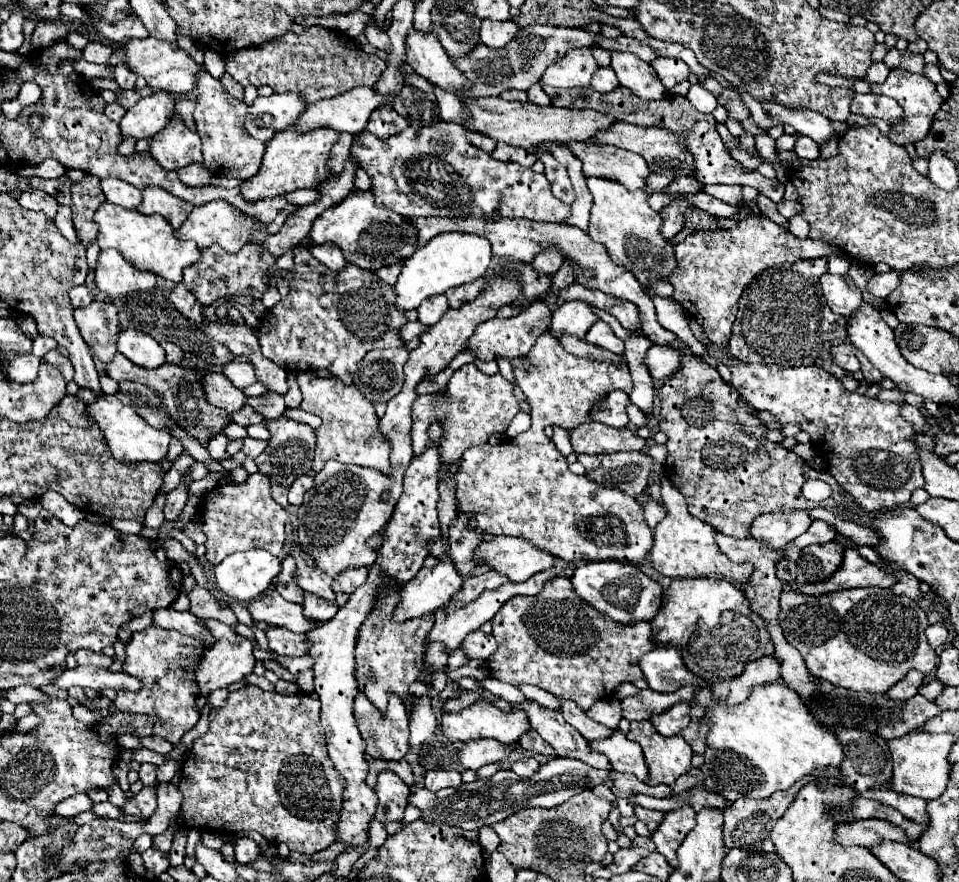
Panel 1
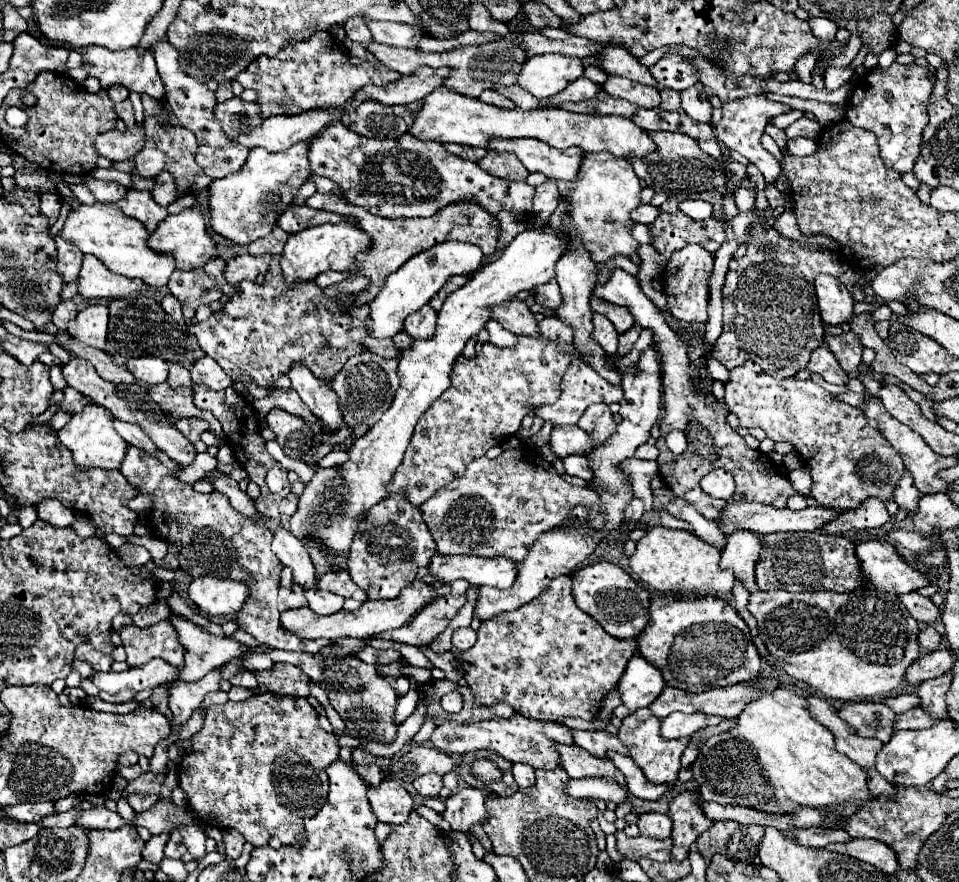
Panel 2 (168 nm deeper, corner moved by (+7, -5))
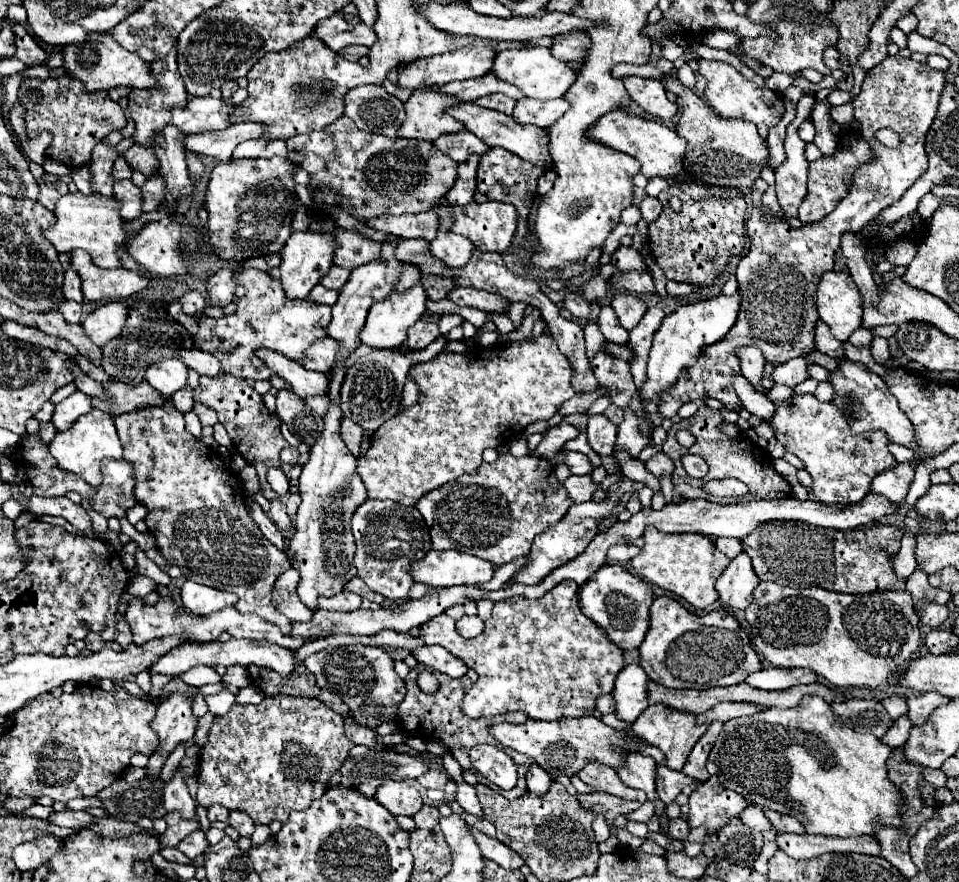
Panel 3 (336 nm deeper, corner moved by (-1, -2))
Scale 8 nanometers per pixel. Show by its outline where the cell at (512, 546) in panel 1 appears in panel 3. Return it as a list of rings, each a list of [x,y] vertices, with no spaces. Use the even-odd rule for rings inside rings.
[[[428,551],[422,559],[414,561],[412,567],[412,577],[416,583],[424,583],[428,587],[452,587],[452,585],[464,585],[464,583],[476,583],[482,585],[492,579],[496,565],[490,561],[478,559],[468,553],[460,551]]]

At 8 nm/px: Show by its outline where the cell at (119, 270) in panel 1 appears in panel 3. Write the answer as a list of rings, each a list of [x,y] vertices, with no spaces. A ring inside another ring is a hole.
[[[74,249],[68,253],[68,257],[70,257],[70,267],[82,279],[82,293],[88,301],[130,297],[148,285],[148,279],[124,267],[118,269],[96,267],[84,249]]]

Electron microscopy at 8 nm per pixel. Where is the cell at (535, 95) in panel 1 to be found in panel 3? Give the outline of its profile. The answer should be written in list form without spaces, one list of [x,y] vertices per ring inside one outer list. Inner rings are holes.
[[[492,73],[484,75],[484,77],[476,77],[476,79],[466,79],[466,81],[452,81],[448,85],[438,85],[438,87],[424,87],[424,89],[432,89],[450,97],[458,97],[458,101],[476,101],[478,97],[490,95],[490,93],[504,93],[512,99],[522,99],[524,95],[514,89],[510,83],[506,81],[498,81]]]

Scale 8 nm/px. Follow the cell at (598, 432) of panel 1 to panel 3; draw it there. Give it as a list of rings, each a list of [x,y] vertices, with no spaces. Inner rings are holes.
[[[562,421],[560,425],[550,427],[550,429],[544,433],[544,437],[542,437],[542,441],[538,443],[536,451],[538,451],[544,459],[550,459],[550,457],[554,457],[554,455],[556,455],[556,451],[558,451],[558,449],[562,449],[562,447],[564,447],[564,443],[566,443],[566,441],[576,439],[576,437],[578,437],[578,429],[576,429],[574,425],[570,425],[570,423]]]

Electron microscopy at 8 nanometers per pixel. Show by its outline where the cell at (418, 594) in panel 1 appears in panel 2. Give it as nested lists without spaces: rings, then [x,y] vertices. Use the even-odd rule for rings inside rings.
[[[414,580],[414,584],[406,586],[398,598],[394,600],[376,600],[376,602],[364,602],[358,610],[346,612],[340,610],[338,614],[330,616],[318,616],[310,608],[296,608],[296,610],[286,610],[280,614],[280,624],[288,632],[294,632],[296,636],[302,636],[304,640],[316,640],[316,638],[328,638],[328,640],[338,640],[342,636],[352,636],[352,638],[368,638],[368,636],[378,636],[384,630],[394,630],[400,628],[412,618],[422,606],[426,606],[436,594],[436,588],[432,584],[426,584],[424,580]]]

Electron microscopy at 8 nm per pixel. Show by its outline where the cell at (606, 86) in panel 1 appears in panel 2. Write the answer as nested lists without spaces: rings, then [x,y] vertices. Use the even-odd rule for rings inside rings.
[[[582,76],[578,80],[574,80],[574,84],[568,84],[568,88],[564,92],[560,92],[556,96],[550,96],[550,102],[552,102],[552,106],[558,106],[558,104],[562,104],[566,100],[570,100],[570,102],[582,102],[582,100],[594,98],[600,90],[602,90],[600,84],[596,84],[596,82],[592,82],[592,80],[588,80],[588,78]]]

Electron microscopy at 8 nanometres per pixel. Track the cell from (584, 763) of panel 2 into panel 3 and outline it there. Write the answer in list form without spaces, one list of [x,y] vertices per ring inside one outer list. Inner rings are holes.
[[[590,761],[580,773],[578,777],[592,789],[596,791],[602,791],[602,793],[608,793],[608,795],[616,795],[620,799],[630,799],[630,801],[640,801],[644,803],[646,801],[646,793],[638,791],[638,789],[630,789],[626,787],[618,773],[612,769],[612,767],[606,767],[606,765],[600,765],[596,761]]]

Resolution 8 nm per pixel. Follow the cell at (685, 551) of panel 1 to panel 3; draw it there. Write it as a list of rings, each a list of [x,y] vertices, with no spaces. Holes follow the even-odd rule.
[[[648,527],[644,533],[644,547],[642,551],[630,561],[632,569],[648,583],[654,583],[684,601],[688,601],[696,611],[702,611],[704,607],[712,605],[718,599],[718,593],[714,589],[718,577],[722,575],[722,569],[730,563],[730,559],[720,553],[714,545],[714,539],[702,537],[698,533],[686,533],[686,535],[668,535],[654,527]]]

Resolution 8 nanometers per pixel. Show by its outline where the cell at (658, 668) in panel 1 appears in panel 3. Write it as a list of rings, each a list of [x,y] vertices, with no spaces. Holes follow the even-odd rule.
[[[626,665],[614,683],[614,715],[620,721],[634,723],[636,717],[648,707],[646,699],[646,687],[648,687],[648,675],[640,665]]]

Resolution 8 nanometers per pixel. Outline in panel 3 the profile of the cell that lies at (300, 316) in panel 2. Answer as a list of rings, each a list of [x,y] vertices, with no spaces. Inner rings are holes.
[[[240,269],[236,281],[244,287],[244,297],[238,301],[238,311],[234,315],[224,315],[222,319],[204,317],[198,333],[192,337],[194,347],[214,355],[220,361],[222,371],[240,379],[270,379],[270,369],[252,353],[254,349],[264,347],[284,353],[290,359],[300,359],[306,347],[326,337],[326,327],[330,323],[328,305],[318,305],[308,299],[288,299],[280,281],[258,269]]]

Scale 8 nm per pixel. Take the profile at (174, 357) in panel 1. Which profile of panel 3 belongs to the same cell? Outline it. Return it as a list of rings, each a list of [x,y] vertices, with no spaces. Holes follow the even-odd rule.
[[[182,387],[180,391],[176,391],[174,395],[172,395],[172,403],[174,403],[174,407],[178,409],[178,411],[182,411],[182,413],[188,413],[190,409],[192,409],[192,405],[194,405],[194,401],[192,401],[192,387]]]

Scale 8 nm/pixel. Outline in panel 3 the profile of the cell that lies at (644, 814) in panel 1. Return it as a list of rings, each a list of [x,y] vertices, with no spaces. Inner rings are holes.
[[[672,819],[670,821],[670,837],[672,839],[678,839],[678,841],[684,841],[690,833],[690,825],[682,819]]]

